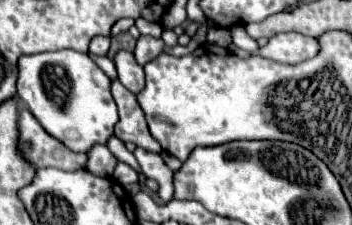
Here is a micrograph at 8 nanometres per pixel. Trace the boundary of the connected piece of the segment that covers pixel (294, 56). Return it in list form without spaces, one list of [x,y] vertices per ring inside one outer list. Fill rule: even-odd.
[[[285,32],[269,38],[267,46],[259,48],[259,56],[267,60],[277,60],[283,64],[297,64],[317,56],[319,44],[315,38],[301,36],[299,32]]]

